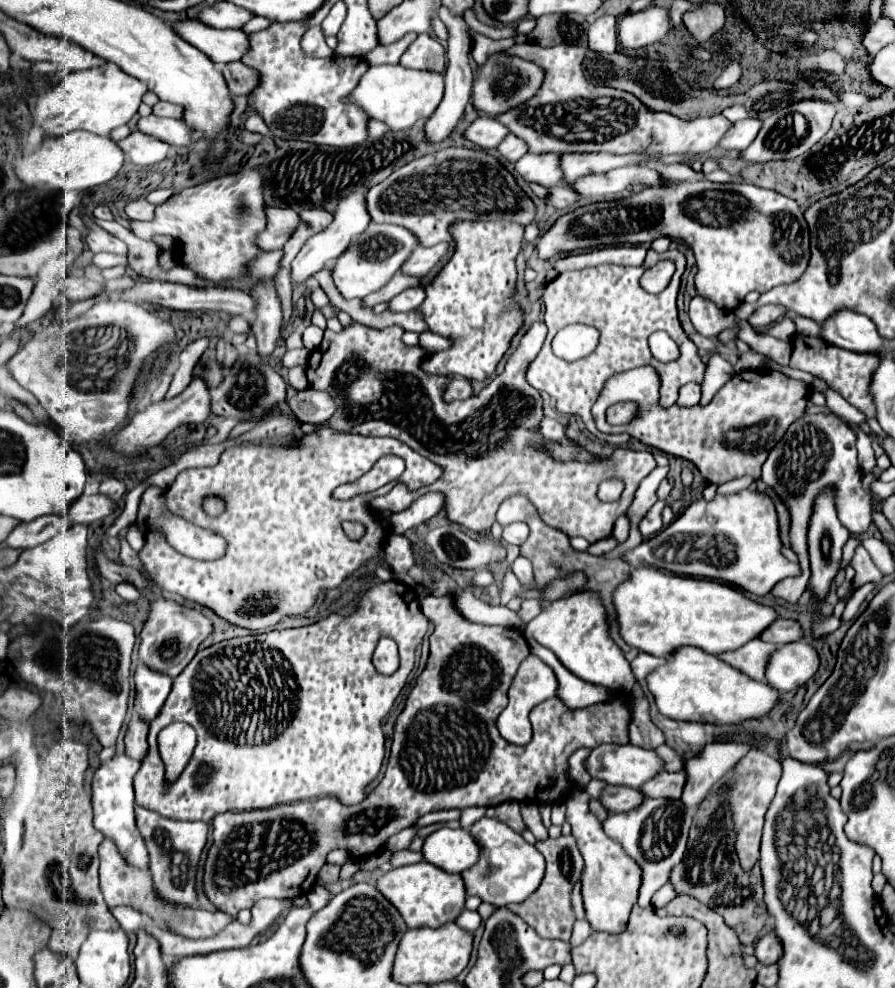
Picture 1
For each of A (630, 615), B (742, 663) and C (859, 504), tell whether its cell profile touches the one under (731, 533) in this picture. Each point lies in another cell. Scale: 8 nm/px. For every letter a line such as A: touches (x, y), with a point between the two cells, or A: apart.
A: touches (686, 575)
B: apart
C: touches (786, 578)

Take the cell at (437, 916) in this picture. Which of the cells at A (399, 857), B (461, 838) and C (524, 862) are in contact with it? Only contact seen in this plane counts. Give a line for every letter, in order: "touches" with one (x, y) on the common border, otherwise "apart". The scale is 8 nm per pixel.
A: touches (408, 864)
B: touches (440, 867)
C: touches (464, 884)

